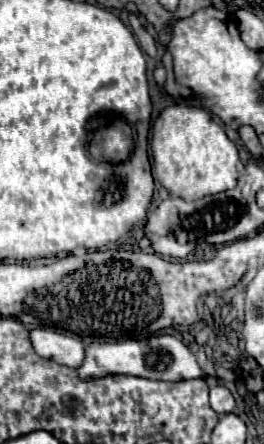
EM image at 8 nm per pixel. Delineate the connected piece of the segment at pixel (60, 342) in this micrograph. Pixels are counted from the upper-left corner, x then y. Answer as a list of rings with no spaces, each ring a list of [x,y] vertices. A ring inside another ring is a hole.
[[[36,328],[30,332],[30,338],[32,338],[32,346],[34,346],[36,354],[42,358],[50,358],[50,360],[70,366],[70,368],[80,368],[84,362],[86,346],[82,340],[78,340],[74,336]]]

